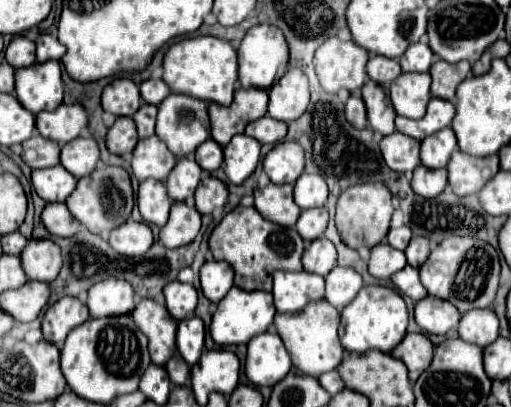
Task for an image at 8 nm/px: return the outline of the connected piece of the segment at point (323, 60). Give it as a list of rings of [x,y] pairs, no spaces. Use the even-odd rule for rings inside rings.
[[[329,38],[315,52],[315,72],[317,72],[321,86],[327,92],[335,94],[341,88],[347,88],[349,92],[353,92],[353,90],[363,88],[363,84],[367,82],[367,72],[365,72],[367,60],[369,60],[369,52],[361,48],[359,44],[355,44],[353,40],[341,42],[339,38]]]

